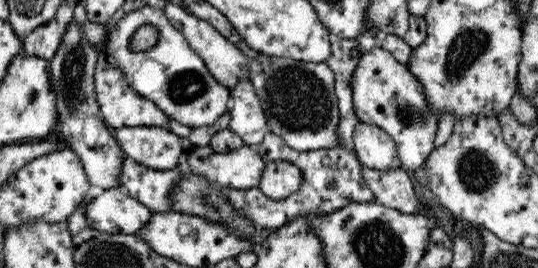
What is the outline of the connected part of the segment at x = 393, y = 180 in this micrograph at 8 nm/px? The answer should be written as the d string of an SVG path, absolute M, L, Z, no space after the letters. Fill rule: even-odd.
M402 167L389 171L362 168L362 175L379 204L404 215L416 214L418 203L415 189L411 178Z

